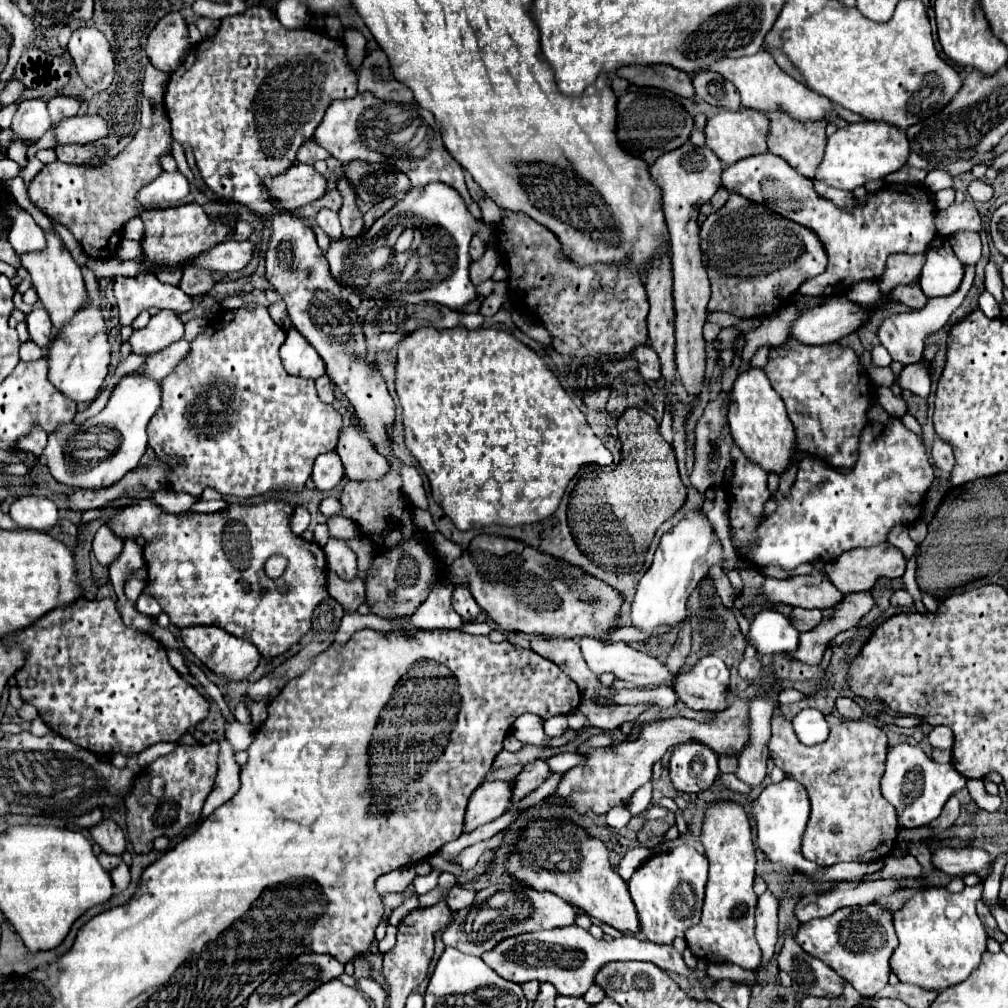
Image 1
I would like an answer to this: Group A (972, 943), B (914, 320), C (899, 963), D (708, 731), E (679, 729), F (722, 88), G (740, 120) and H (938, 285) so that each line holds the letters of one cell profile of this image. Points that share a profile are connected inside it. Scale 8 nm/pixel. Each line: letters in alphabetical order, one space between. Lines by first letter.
A C
B
D E
F
G
H

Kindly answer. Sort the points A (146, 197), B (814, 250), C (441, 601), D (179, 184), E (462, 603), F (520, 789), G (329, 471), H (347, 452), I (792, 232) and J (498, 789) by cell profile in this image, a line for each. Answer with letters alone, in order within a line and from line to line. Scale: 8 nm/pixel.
A D
B I
C
E
F
G
H
J

